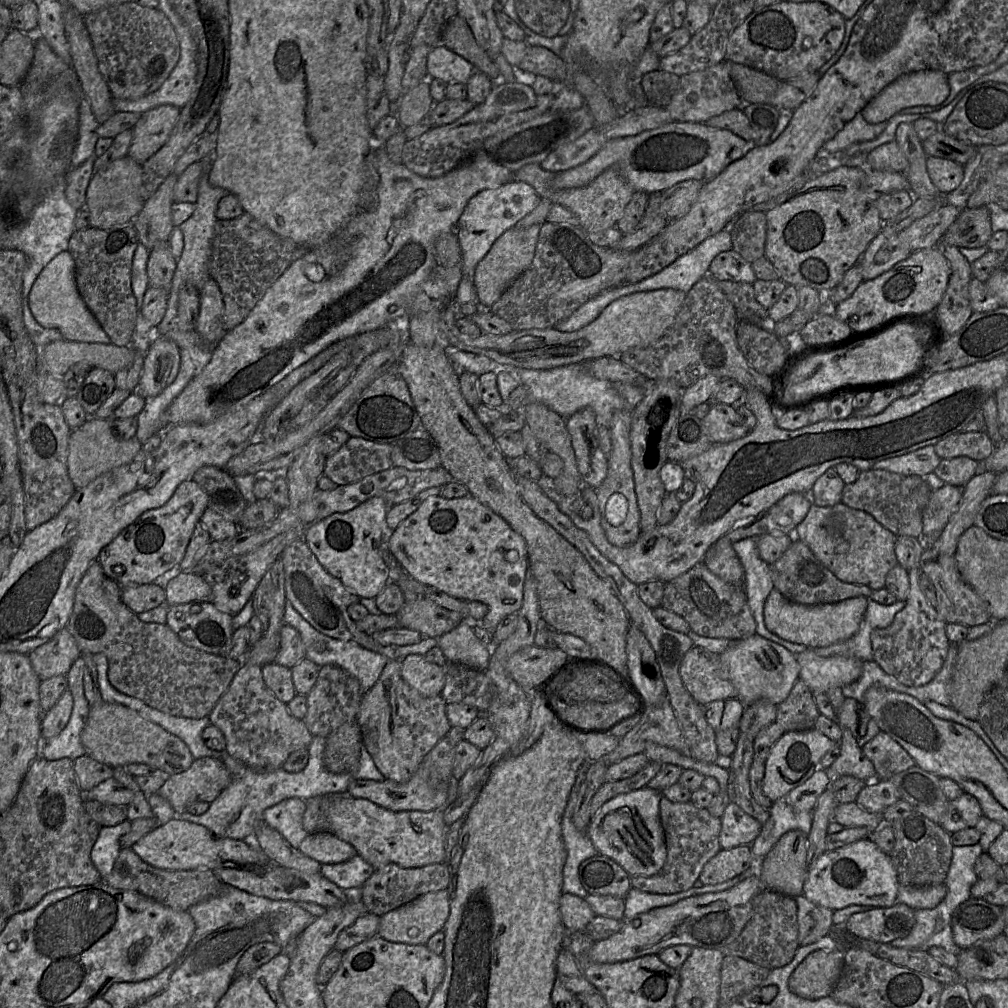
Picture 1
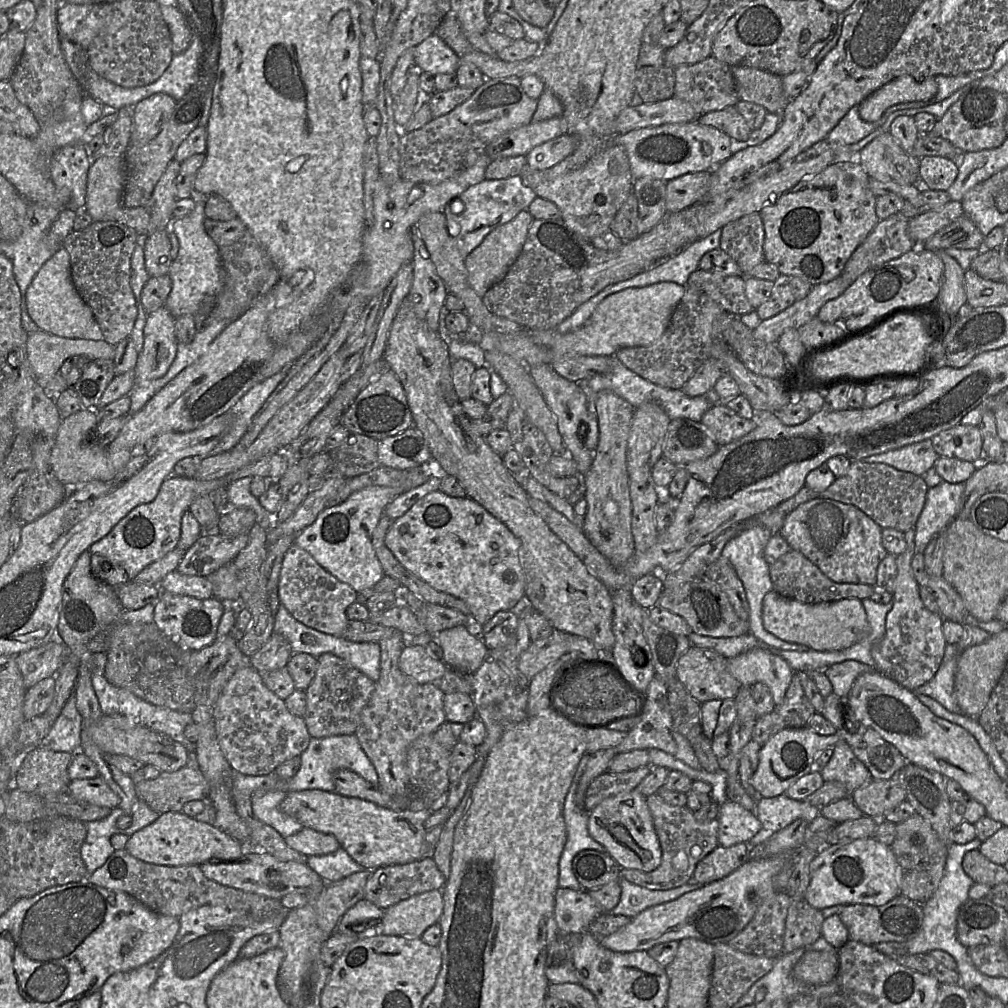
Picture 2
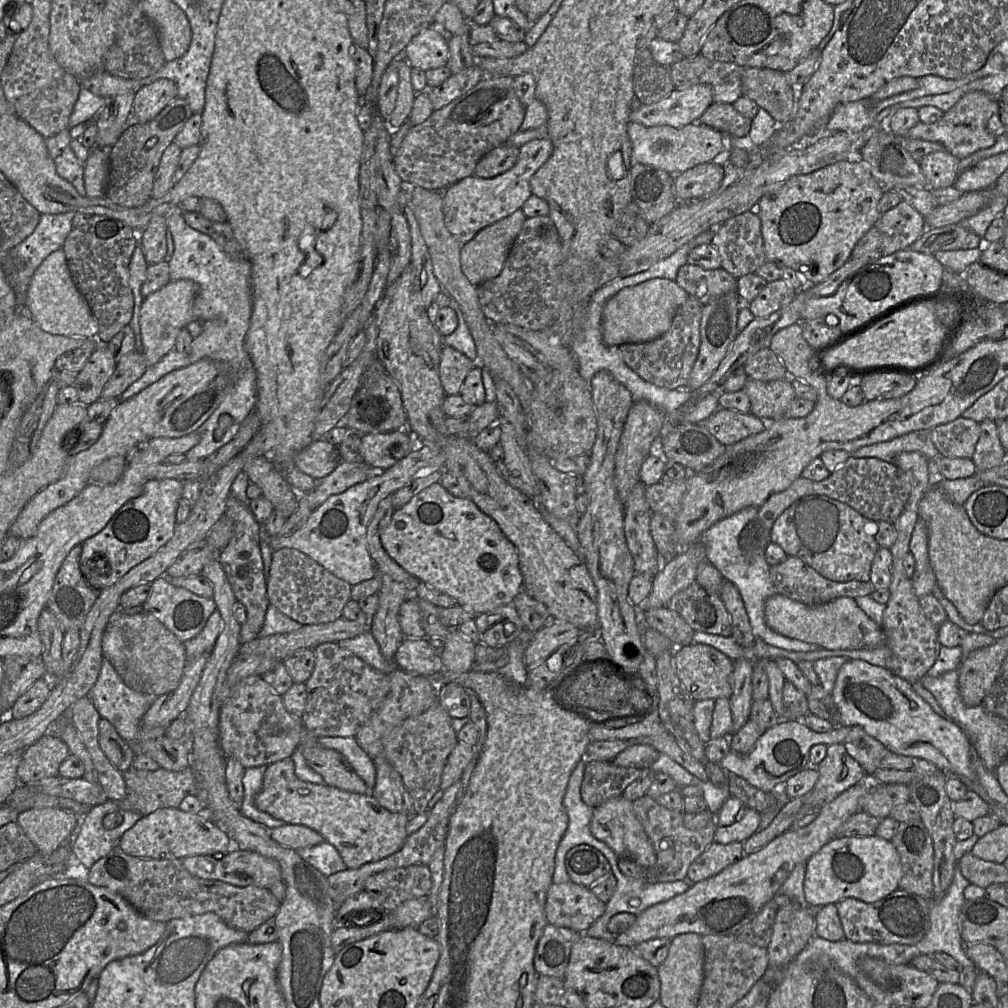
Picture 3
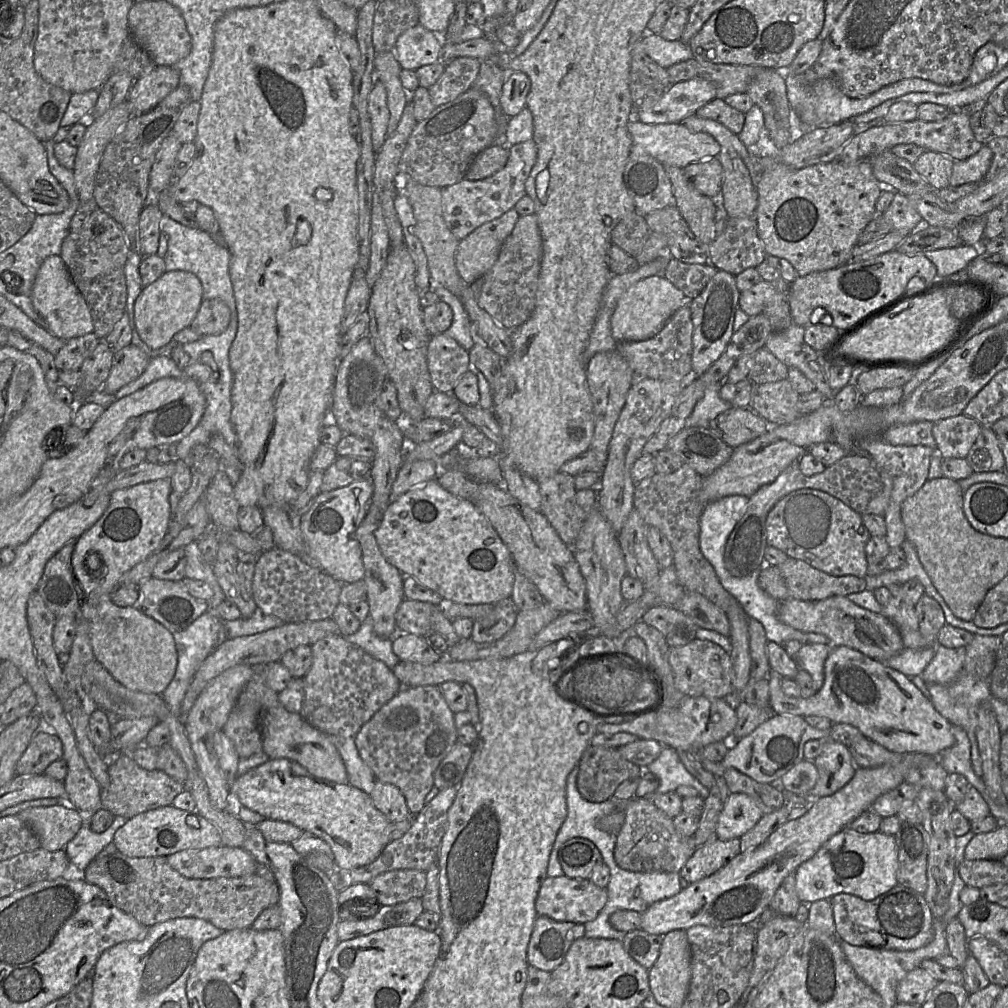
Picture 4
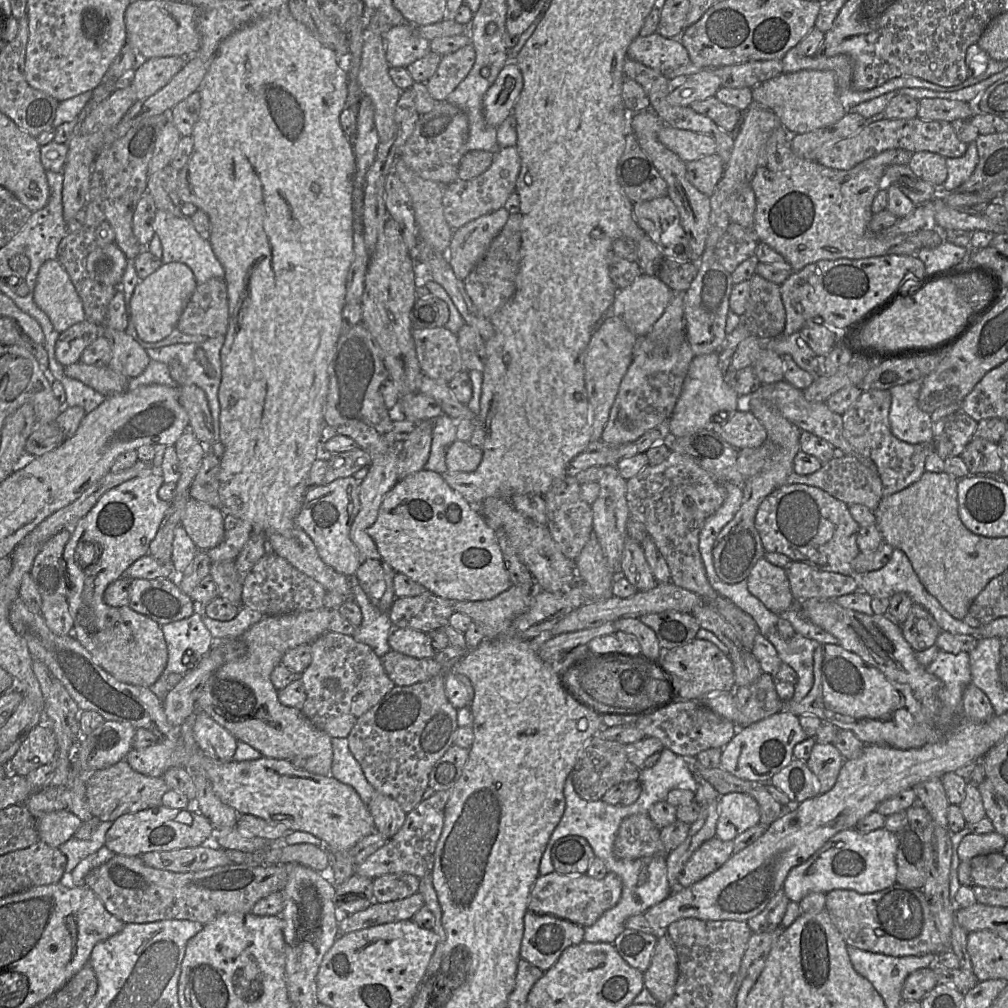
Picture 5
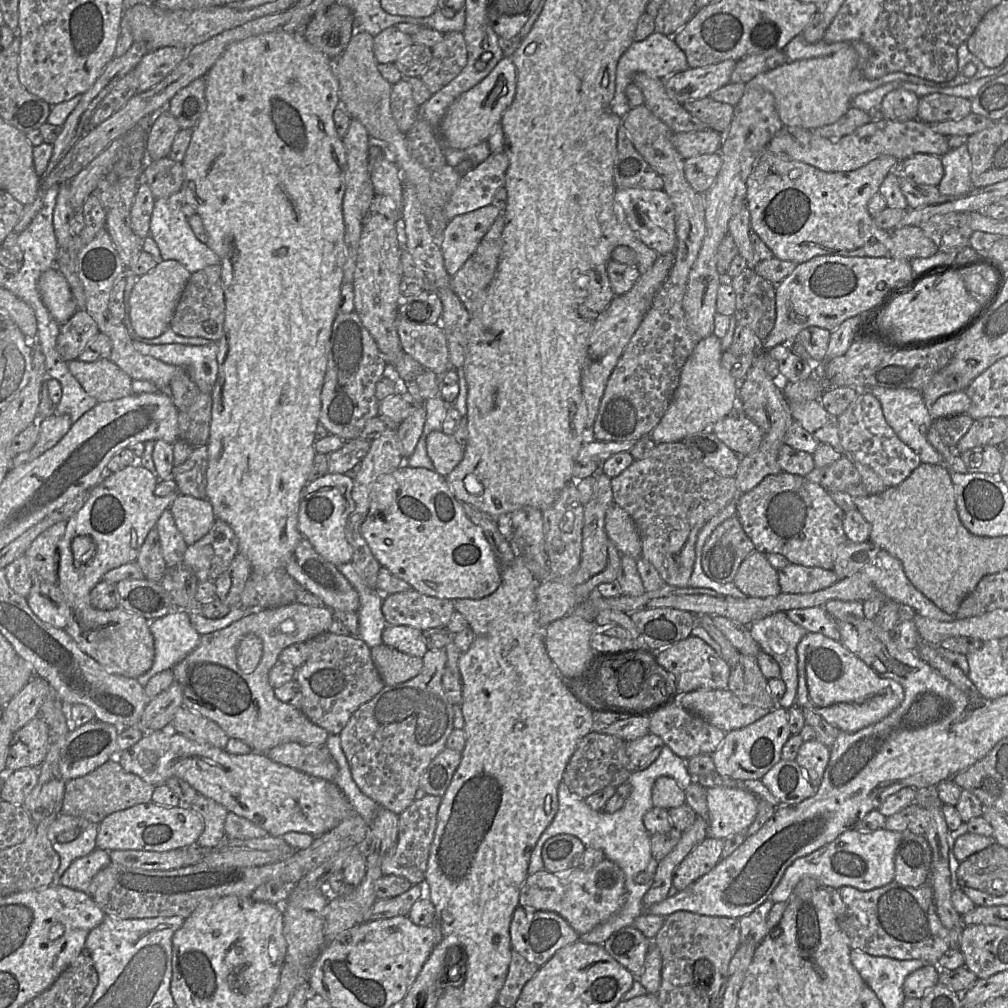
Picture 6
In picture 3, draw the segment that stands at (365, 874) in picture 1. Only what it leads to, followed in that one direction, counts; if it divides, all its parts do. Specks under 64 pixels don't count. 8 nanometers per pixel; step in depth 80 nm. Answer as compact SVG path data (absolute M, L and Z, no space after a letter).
M327 841L296 851L304 861L314 866L326 877L347 869L337 849Z

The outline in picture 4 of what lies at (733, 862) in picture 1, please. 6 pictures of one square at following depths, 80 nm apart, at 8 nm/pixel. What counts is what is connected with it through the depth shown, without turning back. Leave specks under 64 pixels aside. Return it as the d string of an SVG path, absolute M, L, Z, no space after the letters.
M713 837L696 849L678 874L693 884L714 874L740 853L739 838L722 841Z

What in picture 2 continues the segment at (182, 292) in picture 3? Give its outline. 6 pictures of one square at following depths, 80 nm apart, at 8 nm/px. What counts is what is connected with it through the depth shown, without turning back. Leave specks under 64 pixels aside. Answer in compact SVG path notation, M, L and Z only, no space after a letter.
M165 305L147 314L144 346L134 369L136 384L161 378L167 373L177 354L175 321Z

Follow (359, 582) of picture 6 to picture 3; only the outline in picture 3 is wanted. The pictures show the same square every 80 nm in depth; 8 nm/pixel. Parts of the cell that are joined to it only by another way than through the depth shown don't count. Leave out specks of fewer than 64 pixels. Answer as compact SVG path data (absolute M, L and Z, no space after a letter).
M371 631L337 643L341 648L353 653L367 665L381 673L388 675L393 670L399 668L395 660L388 660L382 655Z

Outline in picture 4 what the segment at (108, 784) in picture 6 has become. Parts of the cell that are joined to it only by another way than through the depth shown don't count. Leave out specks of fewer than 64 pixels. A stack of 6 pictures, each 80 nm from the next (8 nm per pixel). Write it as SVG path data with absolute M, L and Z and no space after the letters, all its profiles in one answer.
M122 753L113 762L108 762L110 782L100 793L100 809L106 809L115 817L123 816L127 819L140 813L163 806L170 806L174 798L186 790L185 784L175 781L162 770L144 770L131 758L130 754Z

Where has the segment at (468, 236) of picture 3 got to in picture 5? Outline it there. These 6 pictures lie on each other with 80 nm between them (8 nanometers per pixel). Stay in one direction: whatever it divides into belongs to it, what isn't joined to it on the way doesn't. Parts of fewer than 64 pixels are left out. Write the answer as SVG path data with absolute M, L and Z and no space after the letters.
M516 146L501 148L494 153L490 167L470 180L457 180L444 187L443 212L450 228L454 231L468 222L504 207L507 199L515 192L521 169L521 159Z

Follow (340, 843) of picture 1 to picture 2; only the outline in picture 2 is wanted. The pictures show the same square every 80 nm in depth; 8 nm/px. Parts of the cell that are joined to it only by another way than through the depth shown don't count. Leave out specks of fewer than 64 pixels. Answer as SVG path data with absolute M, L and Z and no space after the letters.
M306 827L284 840L289 847L306 856L327 855L341 848L334 836Z

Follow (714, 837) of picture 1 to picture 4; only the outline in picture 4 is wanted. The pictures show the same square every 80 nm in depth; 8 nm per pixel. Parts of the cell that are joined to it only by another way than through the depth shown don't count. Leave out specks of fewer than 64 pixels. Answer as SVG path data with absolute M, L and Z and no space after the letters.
M633 798L624 803L625 822L616 836L614 861L626 871L679 873L696 849L694 836L681 835L669 817L650 798Z

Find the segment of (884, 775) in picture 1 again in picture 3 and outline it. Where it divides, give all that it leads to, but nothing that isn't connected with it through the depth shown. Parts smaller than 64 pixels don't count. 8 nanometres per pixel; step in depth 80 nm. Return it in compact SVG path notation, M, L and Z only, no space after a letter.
M851 726L843 744L847 752L859 763L867 775L872 775L888 749L868 735L861 726Z

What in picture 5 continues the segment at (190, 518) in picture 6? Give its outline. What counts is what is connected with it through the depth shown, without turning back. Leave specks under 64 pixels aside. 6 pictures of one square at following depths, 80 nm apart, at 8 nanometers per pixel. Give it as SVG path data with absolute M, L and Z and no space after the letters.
M195 499L186 505L181 526L201 551L218 546L224 539L224 514Z

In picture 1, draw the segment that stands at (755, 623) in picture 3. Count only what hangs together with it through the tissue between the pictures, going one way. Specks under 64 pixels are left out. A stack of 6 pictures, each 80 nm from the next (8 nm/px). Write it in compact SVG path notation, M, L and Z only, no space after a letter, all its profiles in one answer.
M748 537L732 543L744 571L744 587L747 602L756 623L756 634L797 655L806 649L805 645L786 641L771 633L764 624L763 608L765 600L774 588L770 565L758 553L756 537Z

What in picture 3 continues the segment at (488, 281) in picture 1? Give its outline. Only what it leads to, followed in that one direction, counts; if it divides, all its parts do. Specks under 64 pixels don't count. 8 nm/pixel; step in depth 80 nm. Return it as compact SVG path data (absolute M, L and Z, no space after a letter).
M518 209L511 215L481 229L470 241L462 245L460 251L461 269L471 284L478 286L501 273L526 218L522 209Z

